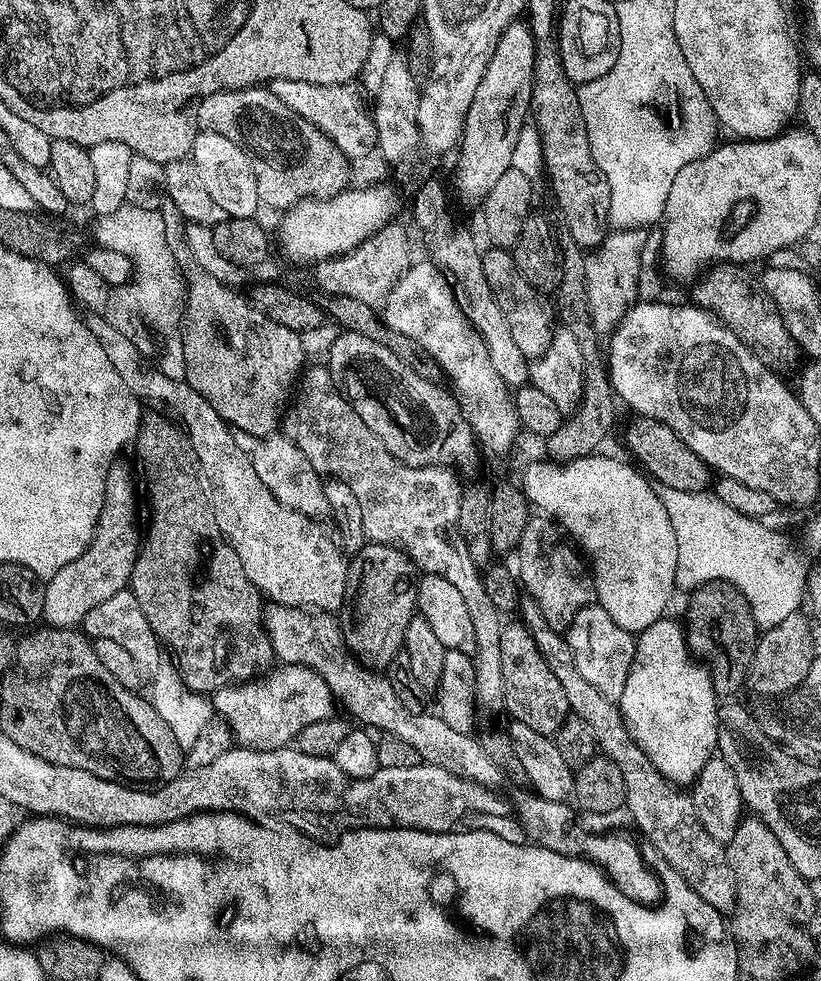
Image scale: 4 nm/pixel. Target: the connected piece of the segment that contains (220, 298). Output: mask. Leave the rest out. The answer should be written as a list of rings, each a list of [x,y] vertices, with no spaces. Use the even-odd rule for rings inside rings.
[[[164,199],[159,212],[162,214],[163,225],[166,226],[167,245],[174,254],[174,262],[177,263],[187,289],[178,333],[178,345],[185,358],[183,383],[198,390],[198,394],[202,394],[202,398],[206,398],[206,402],[210,402],[210,406],[214,406],[214,410],[218,410],[222,419],[235,431],[255,436],[273,435],[281,427],[282,417],[306,364],[301,333],[286,326],[278,326],[278,322],[270,322],[270,318],[266,318],[259,307],[251,308],[244,304],[235,287],[218,282],[214,274],[206,274],[206,270],[194,262],[194,254],[190,254],[190,246],[186,242],[185,218],[172,200]]]

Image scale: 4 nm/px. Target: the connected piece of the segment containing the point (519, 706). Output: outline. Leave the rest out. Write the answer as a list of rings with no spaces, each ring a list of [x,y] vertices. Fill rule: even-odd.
[[[522,622],[504,624],[504,629],[500,635],[502,642],[502,682],[504,683],[504,712],[512,720],[522,722],[522,726],[530,726],[530,730],[538,730],[538,734],[555,737],[556,731],[562,726],[564,719],[570,715],[568,699],[566,694],[562,694],[562,685],[558,683],[558,678],[554,678],[554,670],[546,664],[540,651],[538,642],[530,634],[530,630]]]

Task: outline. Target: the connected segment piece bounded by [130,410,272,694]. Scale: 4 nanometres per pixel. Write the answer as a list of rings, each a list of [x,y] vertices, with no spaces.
[[[160,410],[152,411],[156,412],[141,411],[140,428],[134,441],[144,480],[148,483],[152,521],[146,524],[142,536],[130,590],[134,598],[138,598],[142,614],[146,614],[146,622],[150,622],[156,637],[172,646],[176,654],[174,662],[184,684],[194,692],[211,694],[219,688],[245,681],[253,675],[252,670],[259,660],[272,656],[272,643],[264,631],[262,594],[252,585],[250,578],[246,578],[238,554],[234,554],[222,530],[218,530],[218,522],[214,522],[200,463],[194,454],[194,446],[190,446],[187,432],[171,415]]]

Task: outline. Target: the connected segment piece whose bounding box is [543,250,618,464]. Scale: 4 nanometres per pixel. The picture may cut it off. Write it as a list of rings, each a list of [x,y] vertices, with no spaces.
[[[580,250],[575,251],[563,253],[564,269],[562,282],[556,287],[554,293],[554,312],[559,323],[568,328],[570,334],[574,334],[574,338],[578,338],[582,346],[584,381],[582,382],[582,402],[578,410],[567,417],[564,424],[558,426],[558,430],[554,430],[554,434],[550,434],[543,441],[544,448],[548,451],[547,459],[558,464],[568,464],[583,456],[593,455],[599,449],[596,447],[611,434],[612,427],[616,424],[616,404],[618,405],[618,398],[612,391],[612,381],[608,379],[601,341],[590,322],[590,306],[586,298],[586,282],[584,281],[585,253]]]

